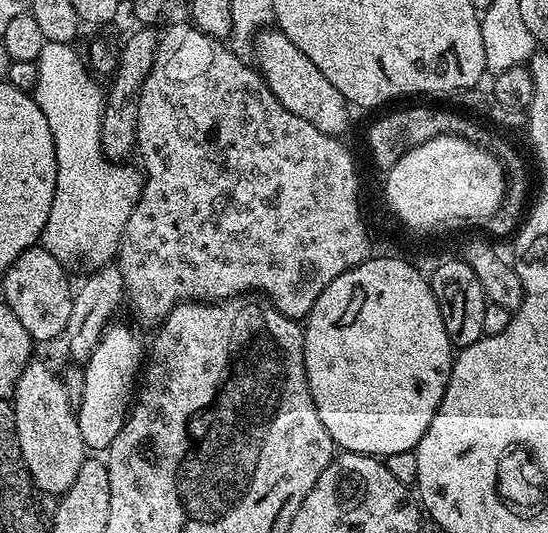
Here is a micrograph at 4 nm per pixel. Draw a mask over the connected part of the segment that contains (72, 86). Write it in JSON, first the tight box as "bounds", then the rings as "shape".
{"bounds":[31,40,145,270],"shape":[[[47,40],[35,61],[37,84],[31,95],[39,110],[43,110],[47,126],[51,126],[57,163],[55,198],[51,198],[51,214],[47,214],[47,226],[43,226],[39,244],[66,266],[72,266],[78,260],[79,263],[86,264],[86,269],[96,270],[116,257],[117,249],[121,246],[121,235],[127,226],[127,218],[131,218],[131,210],[135,210],[141,197],[145,174],[140,167],[132,168],[132,163],[114,162],[103,154],[101,123],[106,89],[97,85],[98,77],[91,71],[82,53],[80,56],[75,49],[73,44]]]}

